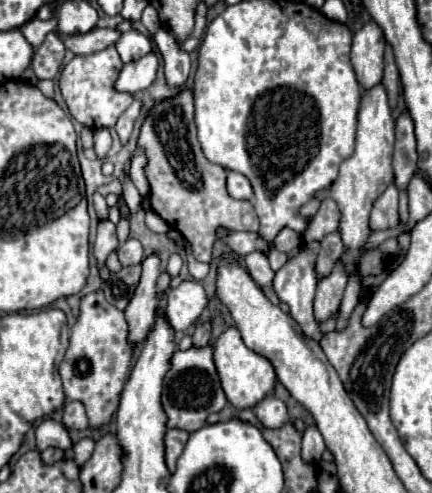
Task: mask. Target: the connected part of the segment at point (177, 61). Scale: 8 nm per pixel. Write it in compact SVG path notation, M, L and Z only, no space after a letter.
M159 28L153 36L157 48L163 54L163 62L165 62L165 76L171 88L179 90L185 86L187 76L189 76L189 54L181 48L179 40L175 38L175 34L171 34L171 30L167 28Z

